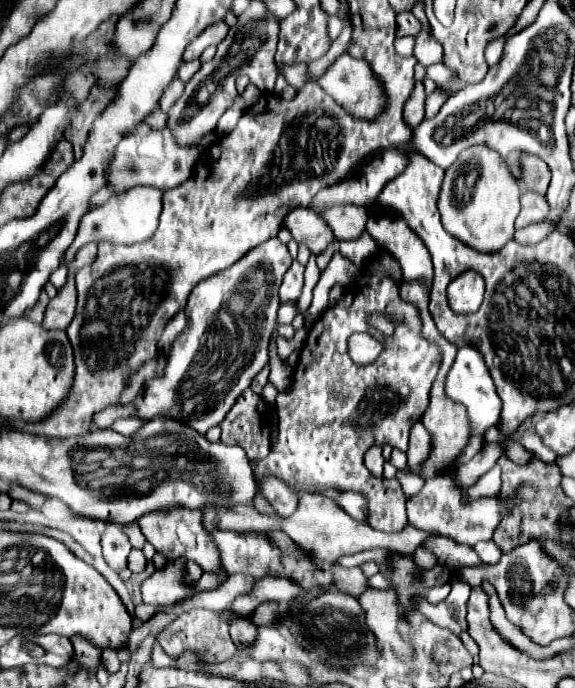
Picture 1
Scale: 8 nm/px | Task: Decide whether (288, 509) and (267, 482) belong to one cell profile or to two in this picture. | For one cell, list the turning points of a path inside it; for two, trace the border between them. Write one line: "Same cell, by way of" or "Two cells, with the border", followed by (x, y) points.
Same cell, by way of (290, 505)

